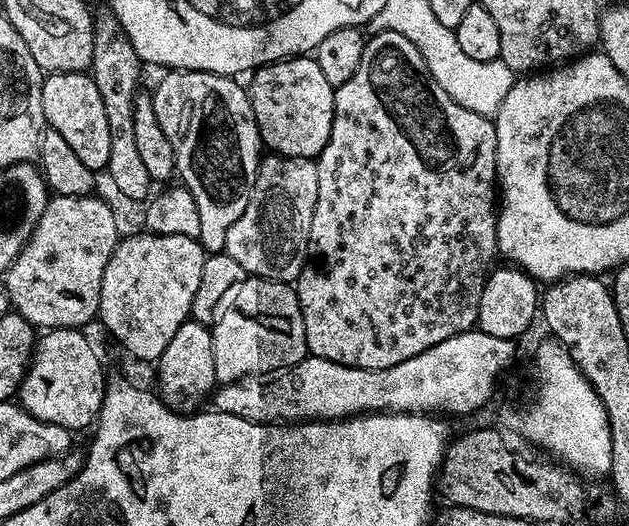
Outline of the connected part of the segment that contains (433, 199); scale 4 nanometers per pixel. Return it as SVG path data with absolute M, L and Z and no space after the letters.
M378 31L366 38L359 69L355 69L351 78L334 90L331 137L315 162L317 196L315 213L311 217L309 253L295 280L297 300L305 322L308 354L355 369L391 369L391 365L399 365L399 361L407 361L407 357L415 357L415 353L423 353L423 349L431 349L431 345L447 341L447 337L474 330L477 327L479 301L483 297L487 272L491 267L489 262L493 255L498 254L499 184L494 120L487 115L471 113L471 109L463 109L463 105L447 97L439 81L431 77L427 61L423 61L419 49L415 49L415 45L411 45L403 33Z

